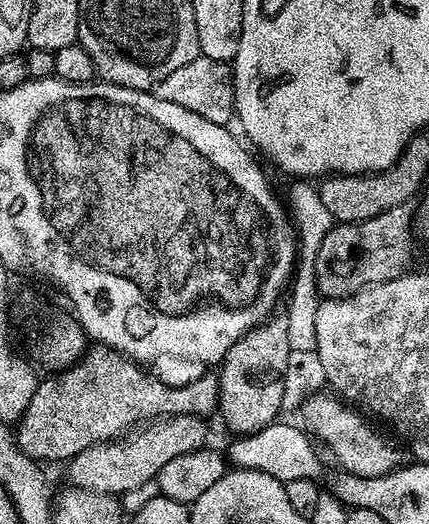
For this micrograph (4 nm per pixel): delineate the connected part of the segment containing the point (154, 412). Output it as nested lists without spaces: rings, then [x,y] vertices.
[[[108,345],[89,346],[75,364],[37,384],[34,398],[16,427],[17,448],[35,461],[63,462],[92,445],[123,436],[126,429],[140,420],[146,423],[178,414],[208,417],[217,410],[217,374],[208,371],[188,385],[172,387],[144,369],[147,368]]]

